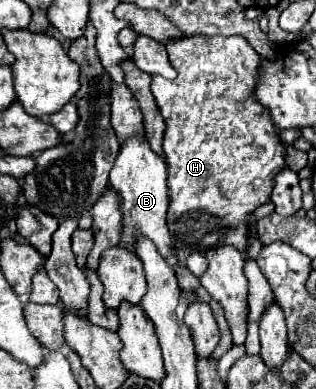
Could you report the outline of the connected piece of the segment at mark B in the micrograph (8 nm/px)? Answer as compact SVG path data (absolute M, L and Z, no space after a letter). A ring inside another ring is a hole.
M137 134L129 140L125 140L119 148L119 154L115 158L115 166L111 170L111 176L109 176L109 184L121 194L123 198L123 236L121 236L121 246L125 248L133 248L133 240L135 240L135 234L143 234L147 238L151 238L157 246L157 250L165 256L165 260L171 264L171 268L177 264L177 258L171 250L171 236L169 236L169 230L167 230L167 222L165 222L165 216L167 216L167 204L169 204L169 198L167 198L167 166L165 166L165 160L151 152L149 148L149 140L145 134Z

